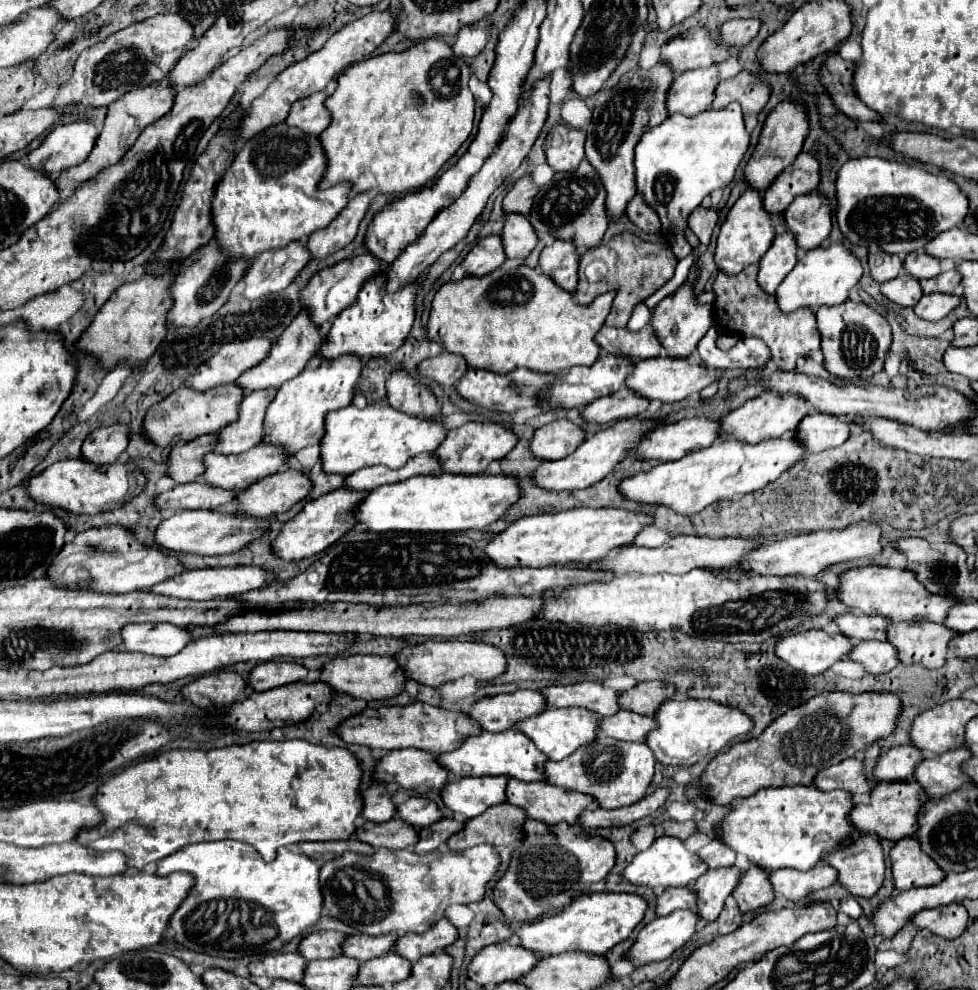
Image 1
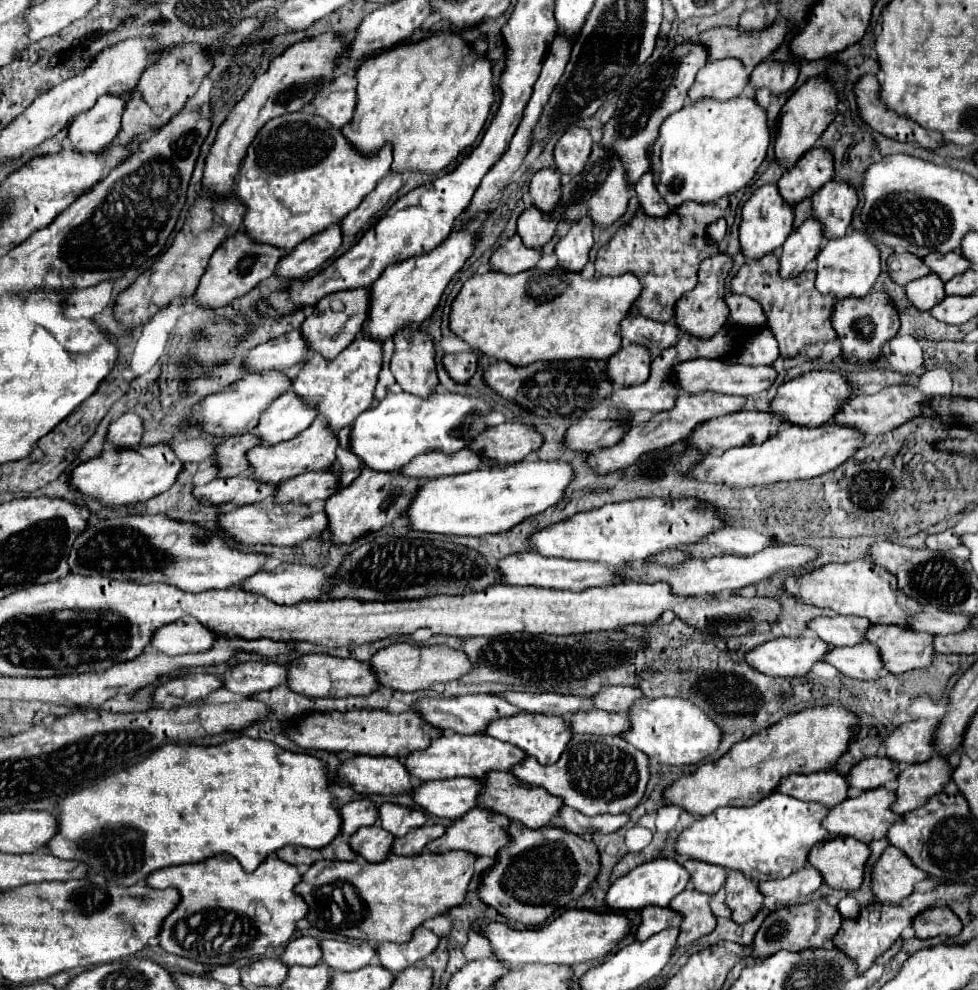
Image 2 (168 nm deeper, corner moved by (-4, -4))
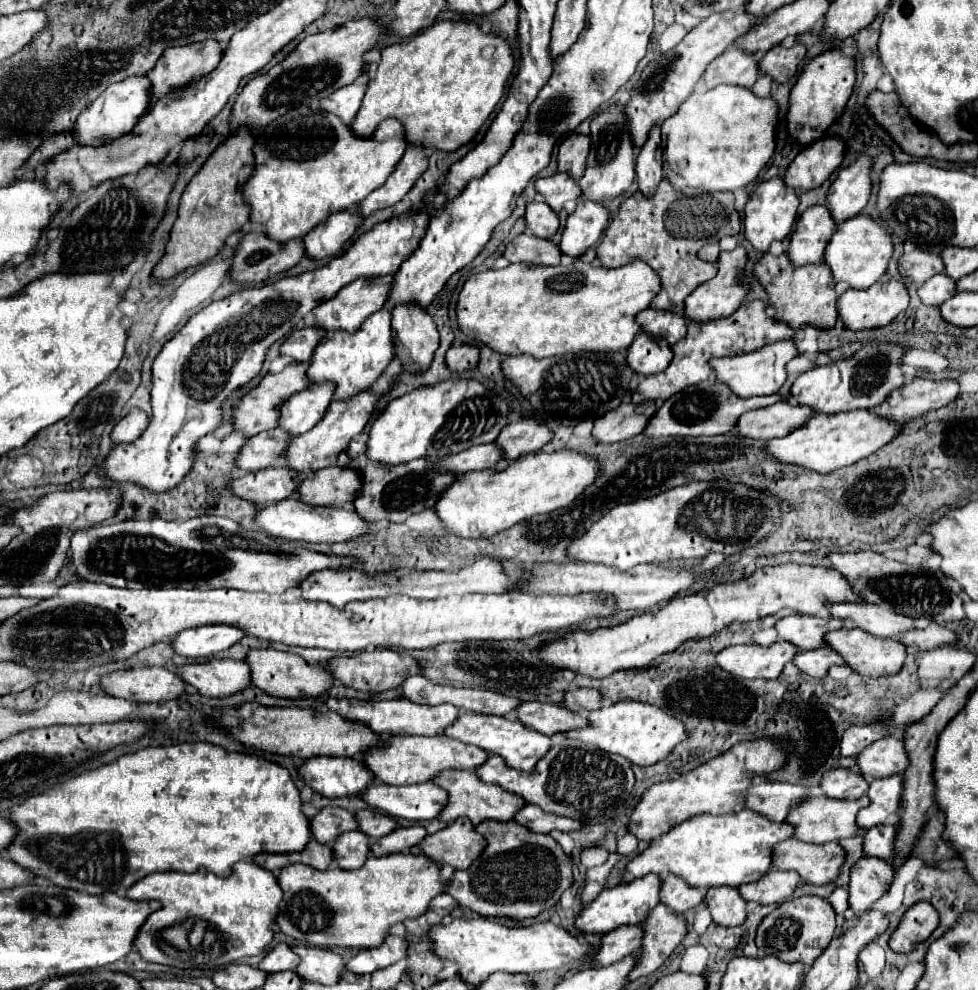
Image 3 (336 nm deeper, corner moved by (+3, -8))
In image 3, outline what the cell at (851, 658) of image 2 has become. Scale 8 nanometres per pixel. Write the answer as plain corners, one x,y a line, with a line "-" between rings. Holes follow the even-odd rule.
827,647
807,649
807,651
803,649
803,651
797,653
793,663
805,675
811,675
811,677
827,677
831,665
835,665
835,663
837,665
845,665
843,657
839,657
839,653
835,653
835,649
827,649

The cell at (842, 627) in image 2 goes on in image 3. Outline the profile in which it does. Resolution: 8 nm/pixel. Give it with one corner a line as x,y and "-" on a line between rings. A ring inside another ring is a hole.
789,615
777,621
779,637
797,645
799,649
819,649
823,647
823,633
831,629
841,629
843,621
835,617
819,617
819,615

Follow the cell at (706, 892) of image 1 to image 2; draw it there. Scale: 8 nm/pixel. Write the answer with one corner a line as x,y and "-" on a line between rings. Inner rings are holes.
684,889
670,901
670,909
682,915
678,947
684,947
704,935
708,935
716,927
716,917
710,911
710,897
702,893
694,893
694,889

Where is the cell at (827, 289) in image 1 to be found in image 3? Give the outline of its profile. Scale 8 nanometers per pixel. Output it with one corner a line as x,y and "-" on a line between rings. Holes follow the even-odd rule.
855,215
837,227
831,241
827,243
823,263
831,269
835,283
847,283
851,289
869,289
885,273
891,253
891,235
867,215

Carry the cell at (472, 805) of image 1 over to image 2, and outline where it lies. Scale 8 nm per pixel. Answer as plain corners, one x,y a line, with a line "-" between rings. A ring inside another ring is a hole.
454,777
454,779
438,779
438,781
422,781
418,783
410,795
412,801
436,817
458,819
462,813
476,807
480,781
470,777

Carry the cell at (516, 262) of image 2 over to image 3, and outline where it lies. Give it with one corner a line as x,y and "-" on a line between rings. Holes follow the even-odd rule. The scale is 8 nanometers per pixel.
531,233
517,235
507,247
503,257
509,263
525,263
525,265
559,265
561,253
559,247
547,239
533,237

